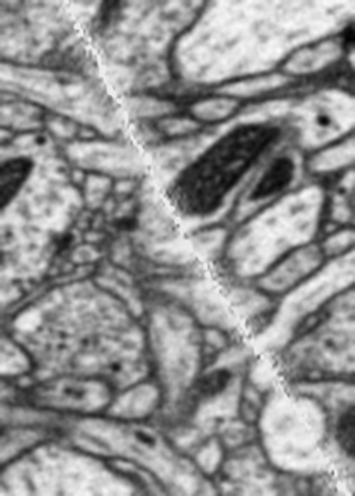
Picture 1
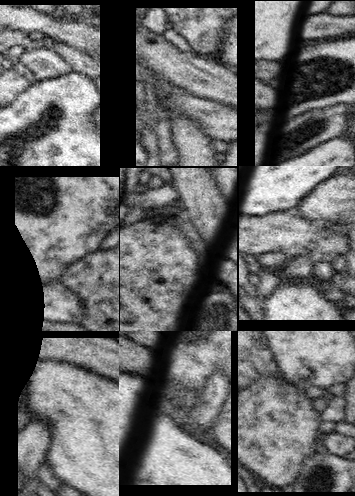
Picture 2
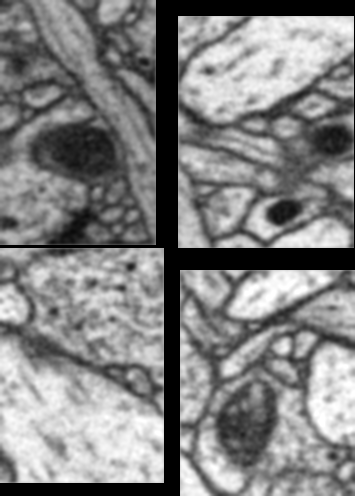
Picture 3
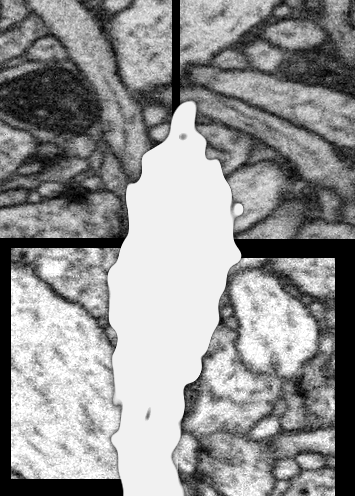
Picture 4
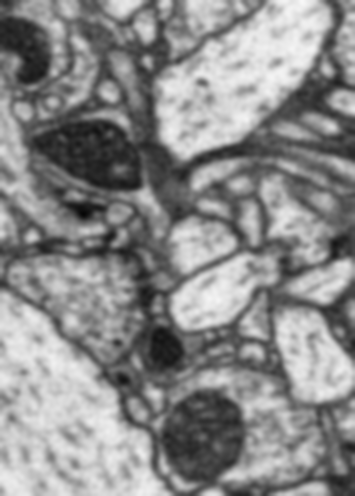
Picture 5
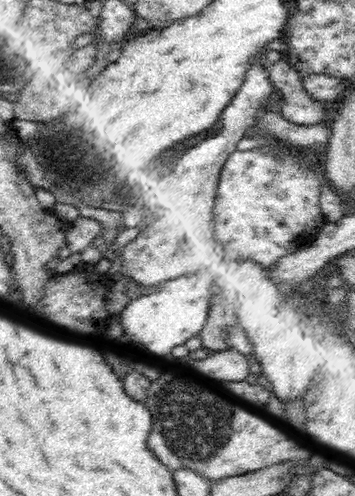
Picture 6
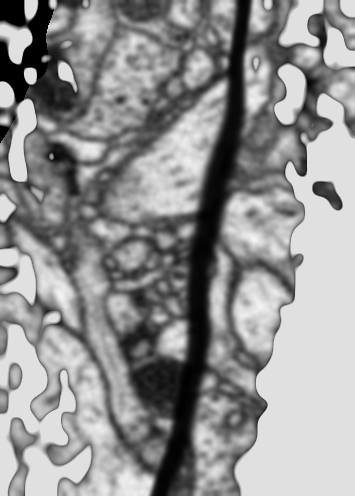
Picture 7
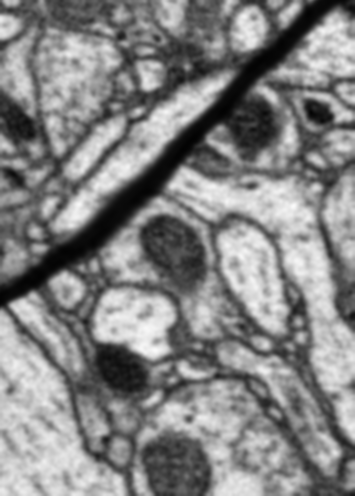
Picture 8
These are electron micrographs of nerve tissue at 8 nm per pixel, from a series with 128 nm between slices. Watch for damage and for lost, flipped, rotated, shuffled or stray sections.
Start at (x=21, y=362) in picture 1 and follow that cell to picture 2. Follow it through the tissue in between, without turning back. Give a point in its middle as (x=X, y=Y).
(x=53, y=302)

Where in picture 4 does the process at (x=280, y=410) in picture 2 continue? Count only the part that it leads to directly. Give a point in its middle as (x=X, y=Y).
(x=241, y=470)

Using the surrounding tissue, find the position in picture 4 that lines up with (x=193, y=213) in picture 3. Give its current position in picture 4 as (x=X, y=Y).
(x=143, y=141)

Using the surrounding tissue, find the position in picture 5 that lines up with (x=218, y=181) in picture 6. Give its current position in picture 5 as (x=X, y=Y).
(x=254, y=194)

